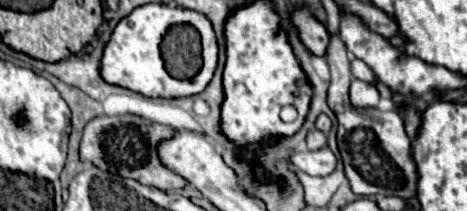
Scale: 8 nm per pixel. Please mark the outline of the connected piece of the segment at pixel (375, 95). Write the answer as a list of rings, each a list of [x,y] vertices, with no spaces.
[[[354,79],[350,85],[350,101],[354,107],[376,107],[380,99],[380,93],[376,85]]]

